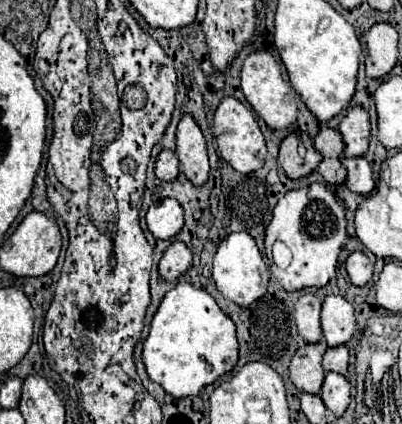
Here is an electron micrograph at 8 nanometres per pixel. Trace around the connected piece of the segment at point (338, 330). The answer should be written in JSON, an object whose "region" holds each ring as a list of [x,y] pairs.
{"region":[[[327,295],[323,299],[321,327],[327,347],[345,345],[355,333],[355,315],[353,305],[341,295]]]}

